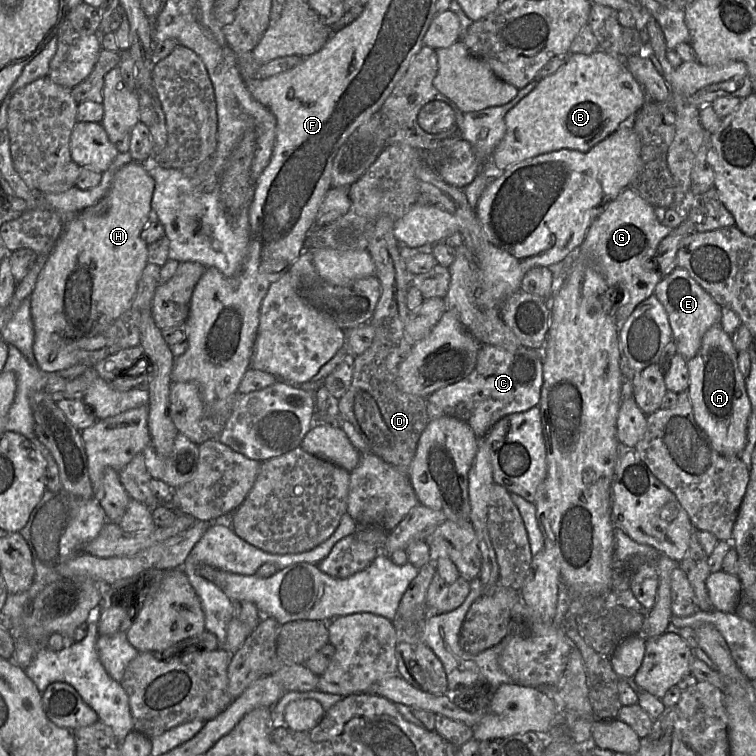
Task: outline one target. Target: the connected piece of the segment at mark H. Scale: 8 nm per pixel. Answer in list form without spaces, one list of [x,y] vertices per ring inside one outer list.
[[[131,161],[114,174],[105,196],[106,211],[103,214],[84,214],[82,210],[65,216],[67,219],[62,235],[47,257],[29,296],[34,326],[33,354],[42,371],[60,372],[76,365],[77,342],[102,334],[131,306],[138,281],[148,263],[148,244],[140,234],[153,216],[151,201],[154,188],[155,181],[146,166]]]

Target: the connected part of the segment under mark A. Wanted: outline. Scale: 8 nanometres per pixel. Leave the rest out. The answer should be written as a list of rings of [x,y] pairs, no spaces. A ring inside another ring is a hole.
[[[721,323],[706,331],[698,353],[687,361],[687,366],[690,375],[689,397],[697,424],[705,431],[719,453],[727,456],[740,456],[747,444],[747,426],[751,404],[746,390],[746,378],[739,369],[738,352],[733,346],[732,336],[724,331]]]

